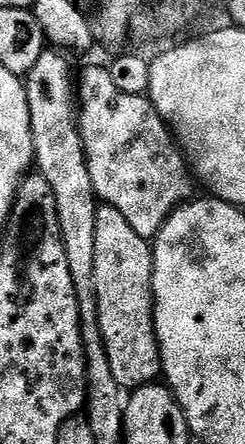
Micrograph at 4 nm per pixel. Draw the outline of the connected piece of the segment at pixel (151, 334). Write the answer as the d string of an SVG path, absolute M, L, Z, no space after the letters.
M98 206L95 217L95 297L99 313L99 329L107 349L111 374L123 389L148 387L158 382L161 370L161 347L157 343L157 330L153 320L153 249L150 240L139 237L131 229L127 217L119 209Z

